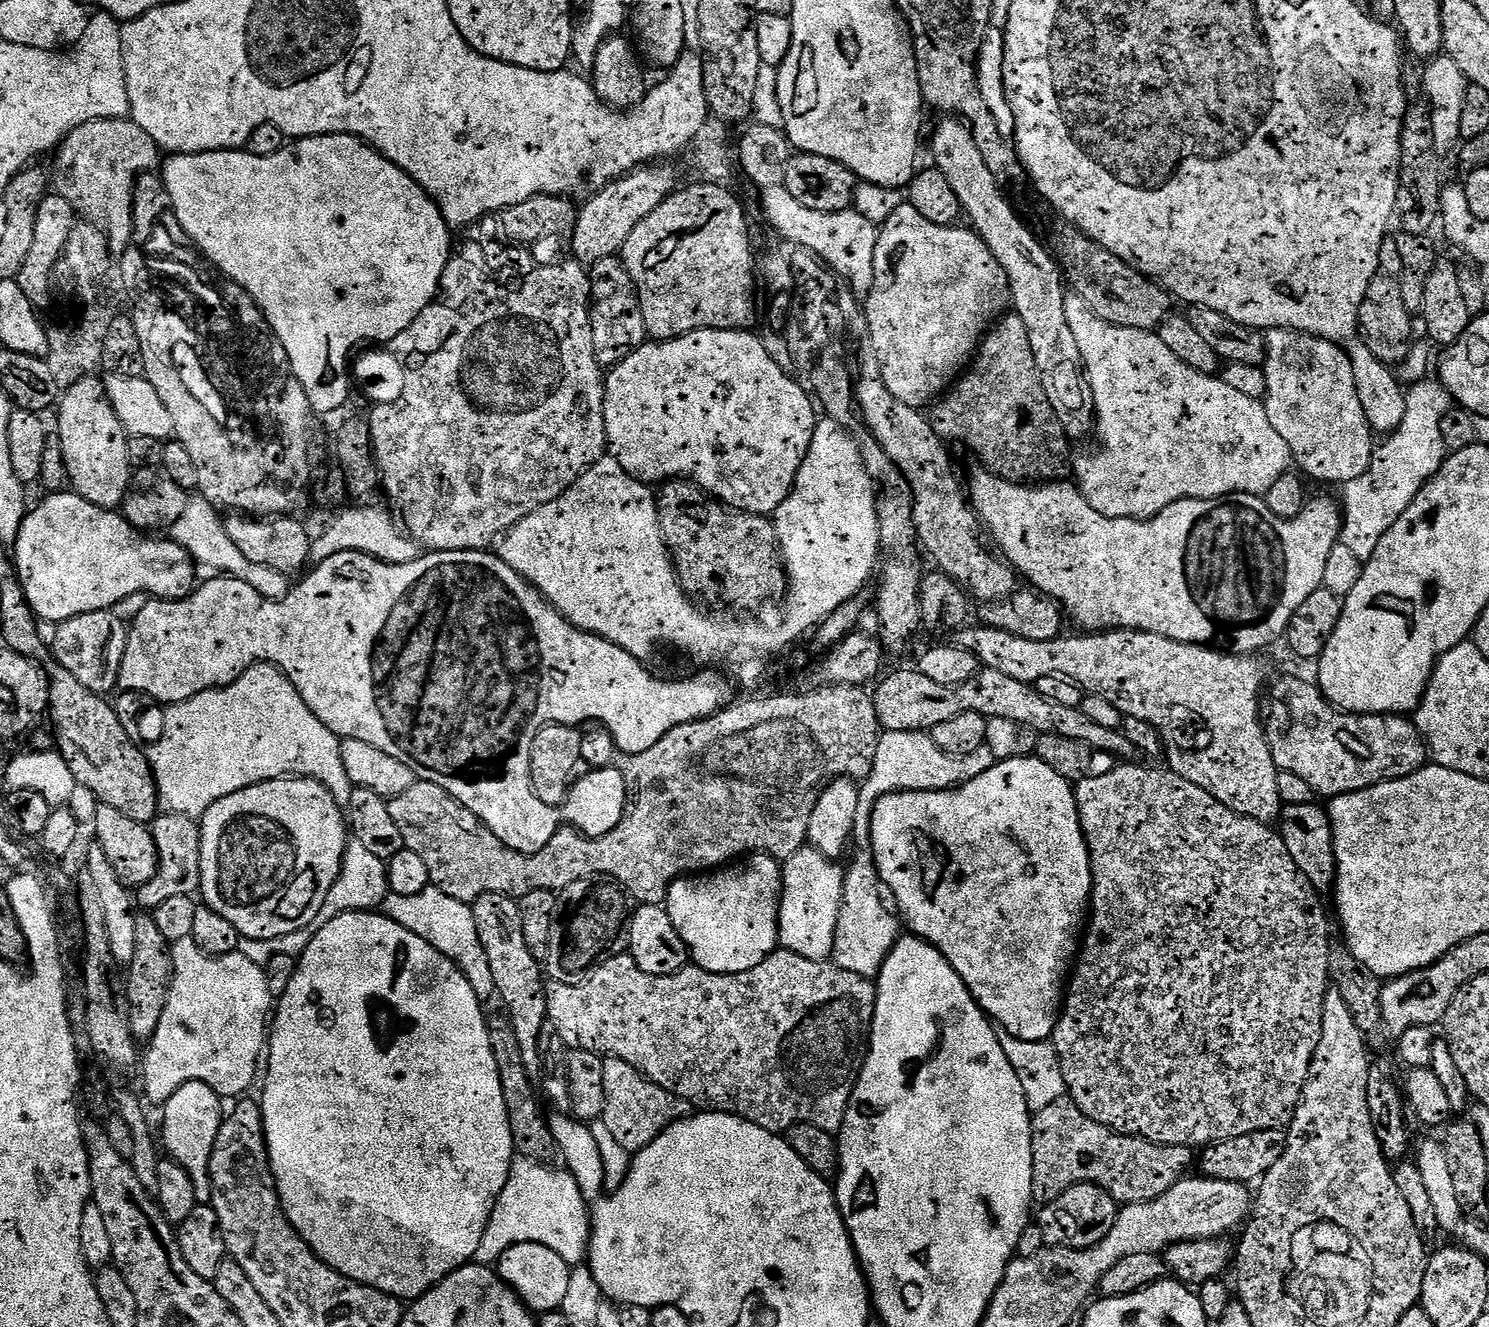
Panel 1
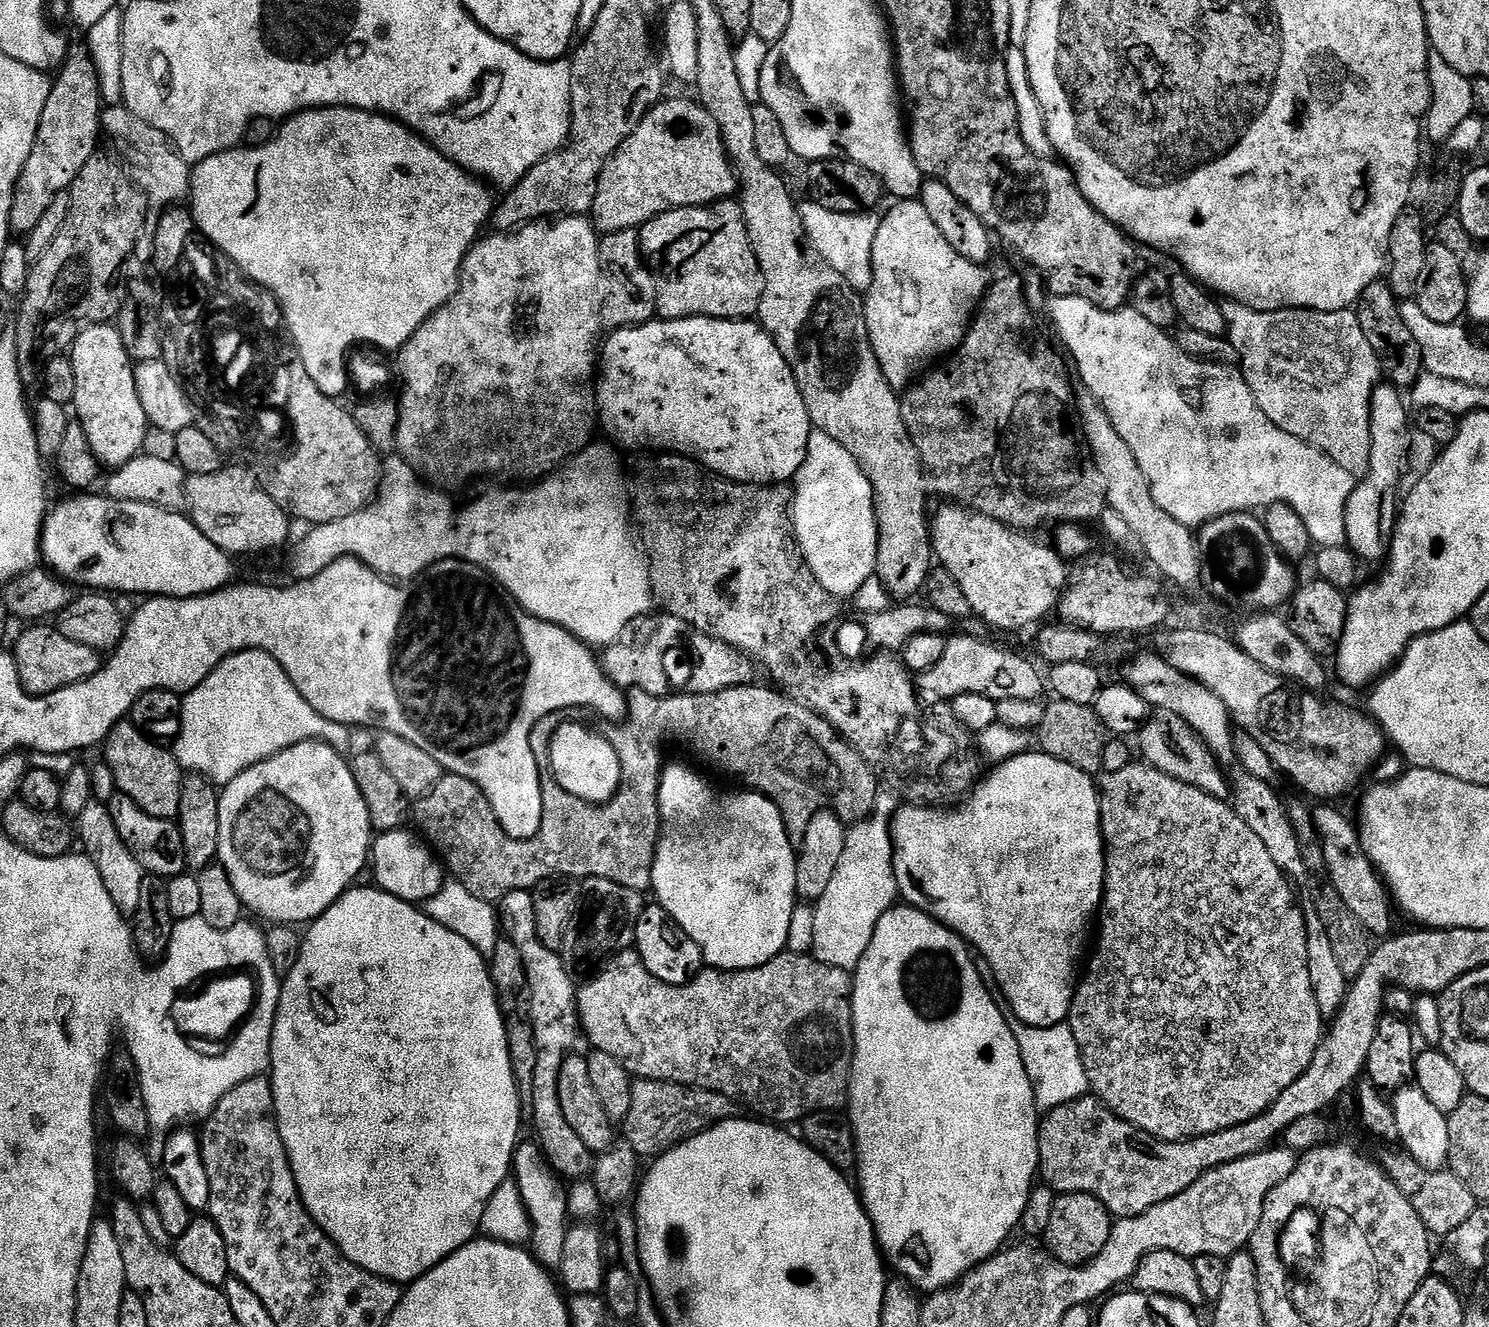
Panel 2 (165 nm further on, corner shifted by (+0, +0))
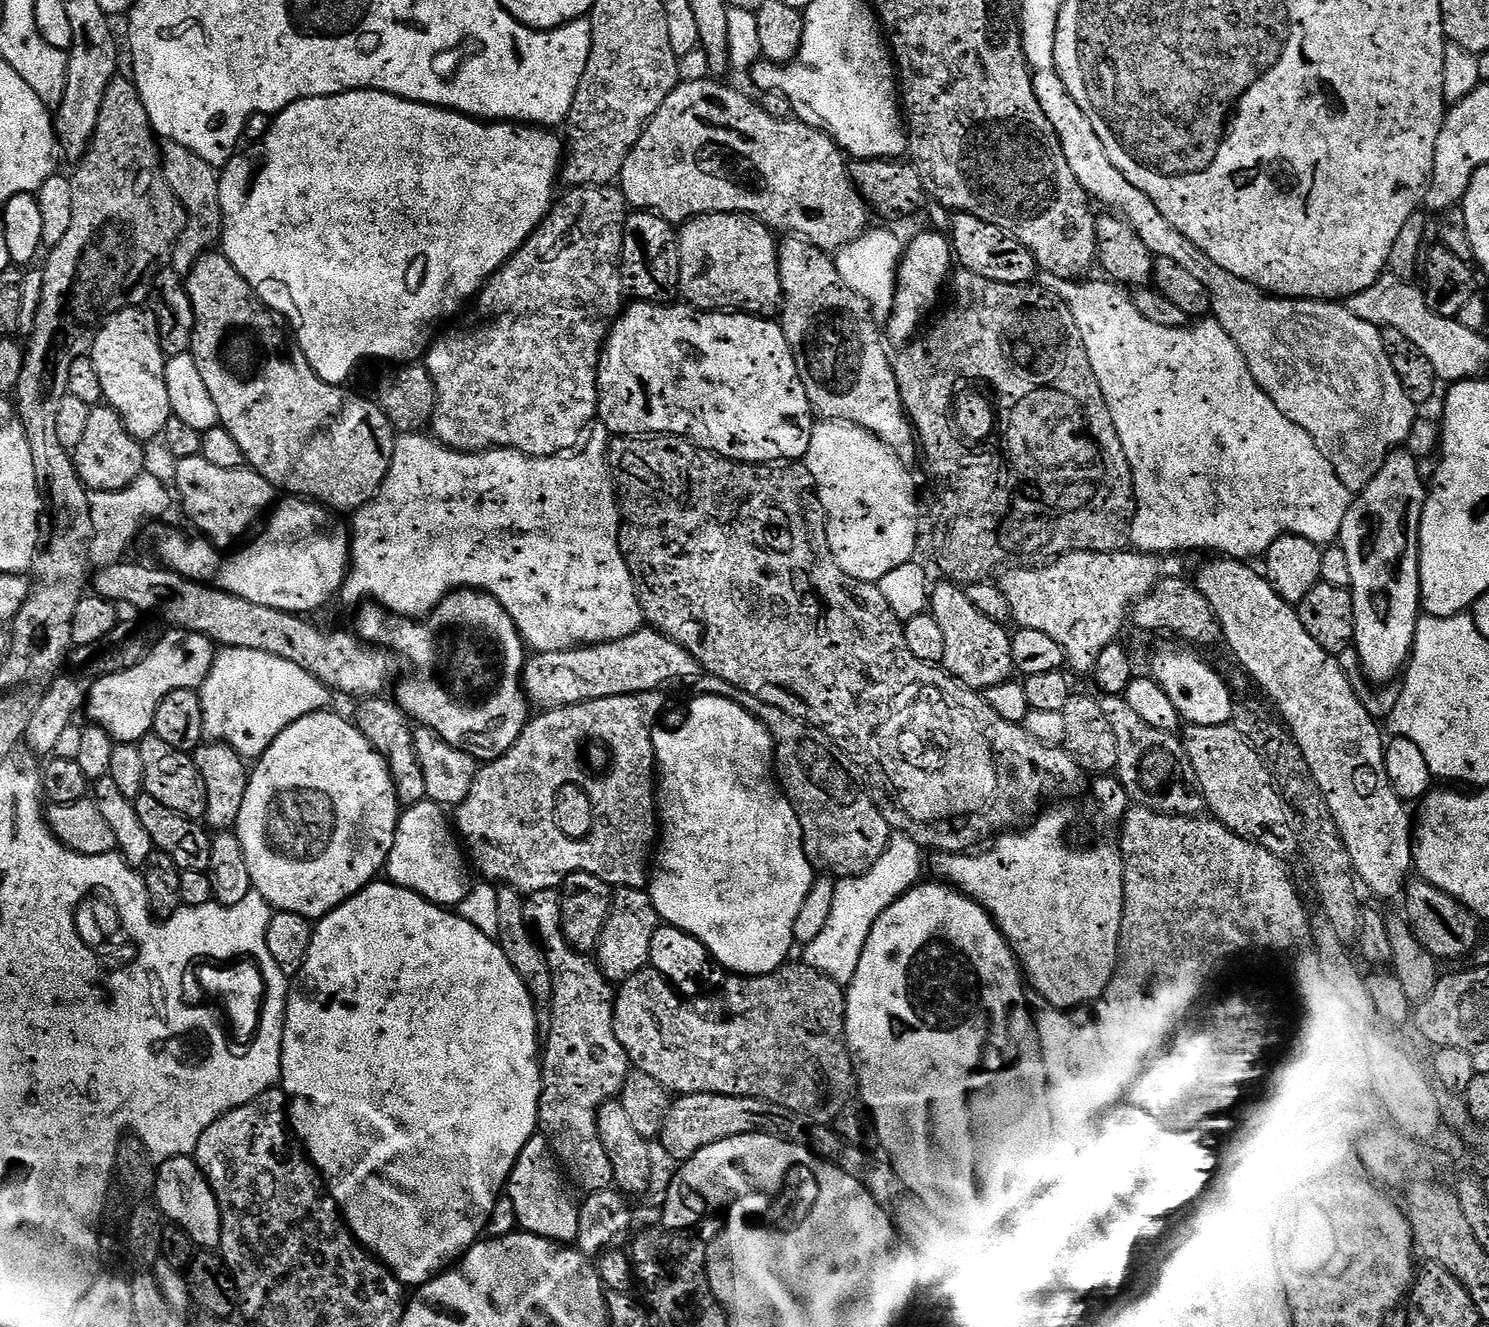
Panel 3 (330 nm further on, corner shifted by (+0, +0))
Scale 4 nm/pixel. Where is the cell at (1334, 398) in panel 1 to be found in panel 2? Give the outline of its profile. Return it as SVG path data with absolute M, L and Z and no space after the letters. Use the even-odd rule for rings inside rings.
M1225 299L1222 307L1228 322L1228 341L1240 349L1240 363L1246 382L1262 406L1262 414L1286 434L1294 434L1311 448L1325 452L1342 470L1363 477L1370 466L1370 416L1378 385L1382 380L1381 360L1362 330L1355 311L1343 308L1327 312L1309 308L1287 308L1277 312L1254 310L1237 300Z

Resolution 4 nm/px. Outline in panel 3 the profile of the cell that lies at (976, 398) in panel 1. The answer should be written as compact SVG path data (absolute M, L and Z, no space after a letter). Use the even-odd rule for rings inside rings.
M957 271L950 280L952 301L949 302L948 309L936 321L933 319L919 333L918 338L903 345L897 351L900 353L897 356L895 353L894 356L896 381L904 411L907 412L918 437L922 456L928 459L933 474L944 483L940 517L937 518L936 529L932 532L932 552L936 555L937 566L940 567L939 575L961 586L989 579L993 575L992 564L1007 565L1008 556L1055 558L1065 556L1067 552L1118 552L1127 549L1132 538L1132 515L1136 513L1132 467L1126 458L1126 450L1122 450L1122 438L1118 438L1118 430L1114 426L1110 406L1106 406L1102 386L1098 386L1098 378L1094 378L1094 366L1090 366L1090 354L1086 354L1078 322L1074 322L1074 314L1070 314L1064 300L1047 287L1035 288L1036 286L1032 282L994 282L990 278L982 278L982 274ZM1099 436L1104 439L1104 460L1100 457L1099 446L1092 441Z

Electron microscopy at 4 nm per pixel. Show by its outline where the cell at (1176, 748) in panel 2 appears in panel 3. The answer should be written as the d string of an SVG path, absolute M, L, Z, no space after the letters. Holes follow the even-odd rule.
M1191 724L1183 729L1180 737L1194 767L1196 784L1204 796L1207 811L1230 831L1255 840L1275 856L1294 856L1298 846L1292 830L1291 809L1280 795L1268 767L1245 736L1238 734L1231 724Z

